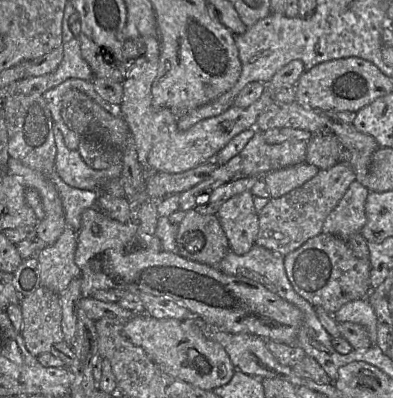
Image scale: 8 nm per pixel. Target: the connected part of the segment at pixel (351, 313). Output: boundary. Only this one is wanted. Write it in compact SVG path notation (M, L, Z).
M367 298L357 299L344 304L336 313L338 323L352 322L363 326L373 345L377 345L377 316Z

